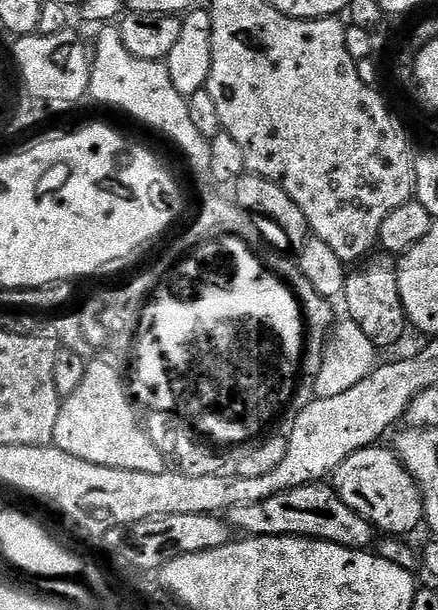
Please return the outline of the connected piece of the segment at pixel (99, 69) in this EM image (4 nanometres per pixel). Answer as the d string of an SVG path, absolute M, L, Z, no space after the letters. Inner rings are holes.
M113 25L100 28L97 44L91 47L91 70L89 72L89 95L109 107L118 107L129 115L134 115L141 123L162 131L182 156L193 151L197 159L205 155L205 145L209 141L195 129L188 112L188 98L175 89L171 73L164 62L156 59L140 59L123 45L120 30Z

